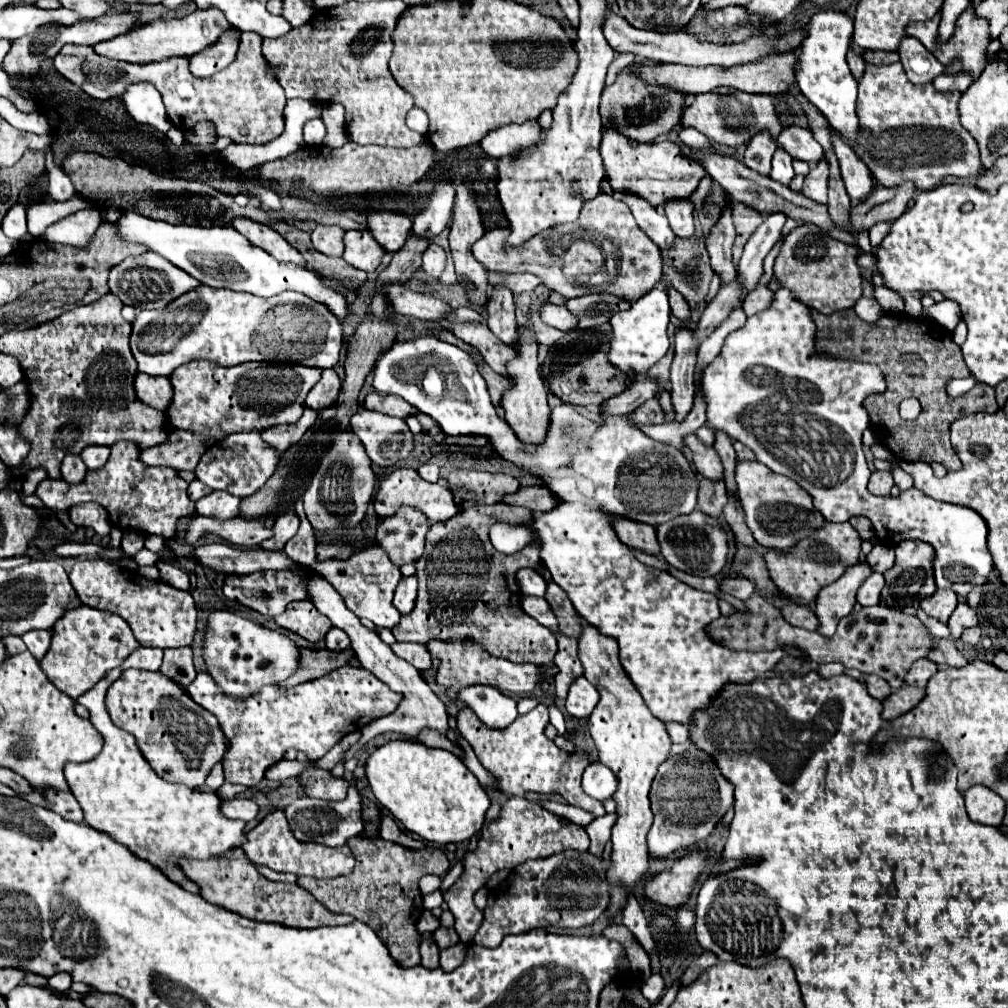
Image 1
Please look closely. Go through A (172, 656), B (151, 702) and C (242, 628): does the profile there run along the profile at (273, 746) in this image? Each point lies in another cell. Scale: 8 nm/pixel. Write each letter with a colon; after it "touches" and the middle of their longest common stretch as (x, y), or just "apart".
A: touches (191, 682)
B: touches (214, 716)
C: touches (232, 695)

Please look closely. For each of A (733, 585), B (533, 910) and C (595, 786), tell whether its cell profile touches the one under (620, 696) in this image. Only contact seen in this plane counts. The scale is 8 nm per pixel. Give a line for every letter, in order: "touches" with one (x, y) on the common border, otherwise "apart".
A: apart
B: touches (609, 888)
C: touches (612, 772)

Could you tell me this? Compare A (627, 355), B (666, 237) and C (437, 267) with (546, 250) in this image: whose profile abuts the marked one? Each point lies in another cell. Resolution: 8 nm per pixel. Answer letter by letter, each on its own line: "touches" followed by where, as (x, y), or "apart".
A: touches (643, 294)
B: touches (636, 223)
C: apart

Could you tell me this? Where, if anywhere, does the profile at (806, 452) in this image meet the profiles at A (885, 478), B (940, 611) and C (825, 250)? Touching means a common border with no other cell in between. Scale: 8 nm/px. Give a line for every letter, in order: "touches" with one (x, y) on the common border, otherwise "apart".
A: touches (873, 492)
B: touches (950, 590)
C: touches (797, 296)

